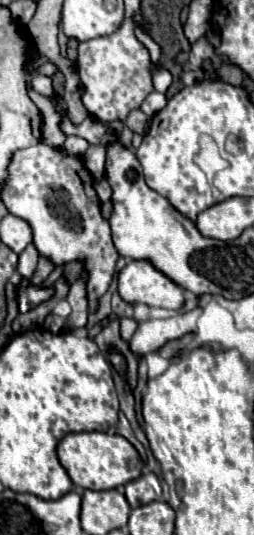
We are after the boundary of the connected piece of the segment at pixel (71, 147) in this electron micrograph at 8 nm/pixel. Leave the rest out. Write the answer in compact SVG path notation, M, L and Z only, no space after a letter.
M66 137L64 145L62 145L62 151L68 155L74 155L74 157L82 155L86 149L88 149L88 141L82 137Z

